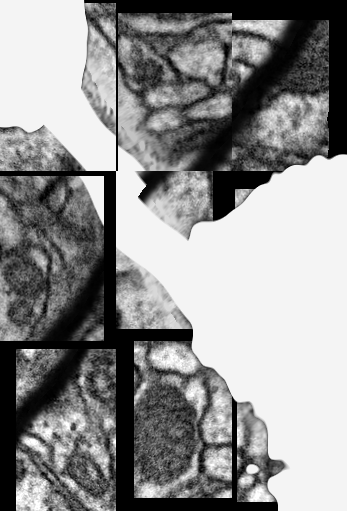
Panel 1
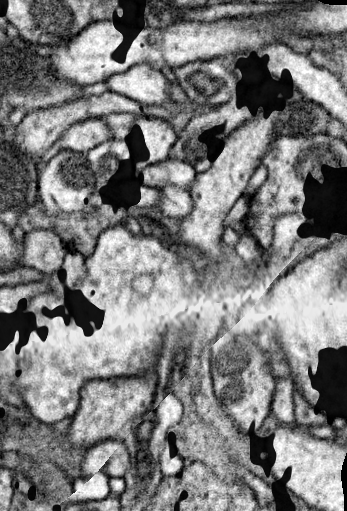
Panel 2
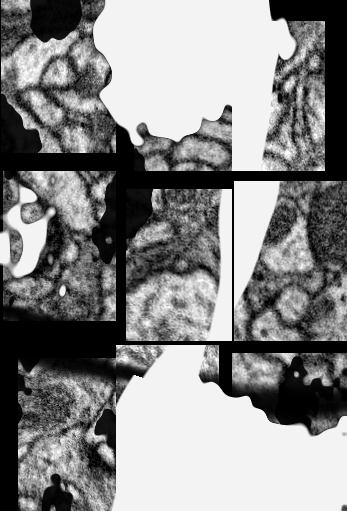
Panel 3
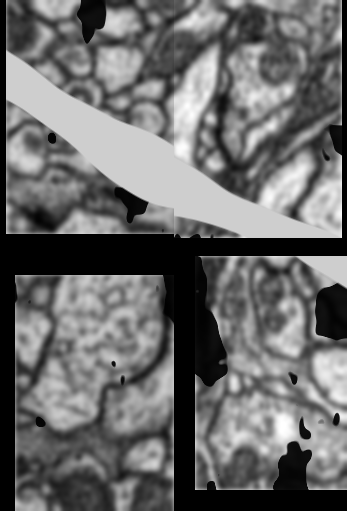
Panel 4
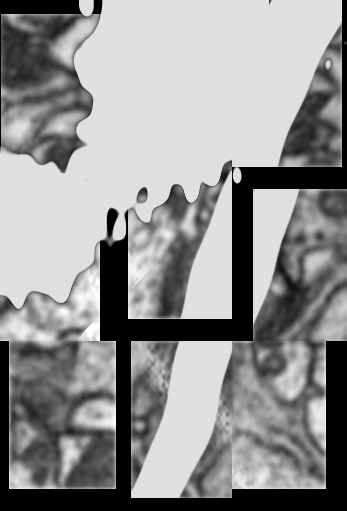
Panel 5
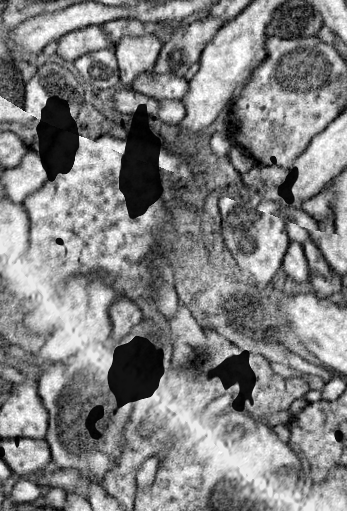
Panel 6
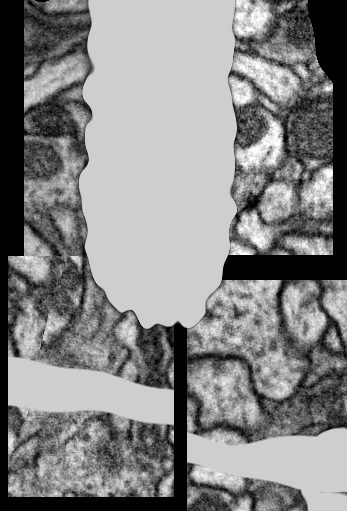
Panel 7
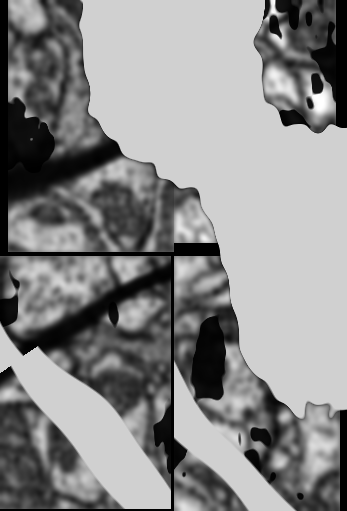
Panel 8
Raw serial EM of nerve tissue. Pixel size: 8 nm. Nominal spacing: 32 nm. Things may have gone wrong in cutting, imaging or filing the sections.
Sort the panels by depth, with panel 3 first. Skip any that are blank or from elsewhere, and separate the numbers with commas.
3, 6, 1, 7, 2, 5, 8, 4

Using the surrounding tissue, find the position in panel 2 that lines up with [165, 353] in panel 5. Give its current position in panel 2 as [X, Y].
[162, 364]

